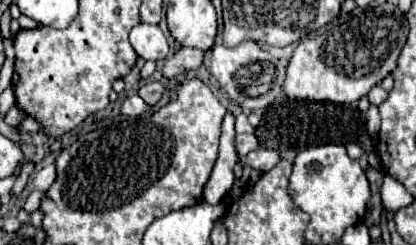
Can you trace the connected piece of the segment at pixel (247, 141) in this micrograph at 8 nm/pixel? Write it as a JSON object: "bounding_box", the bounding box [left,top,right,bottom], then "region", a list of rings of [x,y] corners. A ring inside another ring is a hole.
{"bounding_box":[235,135,259,157],"region":[[[237,135],[235,137],[235,151],[237,151],[237,155],[245,157],[249,151],[255,151],[255,149],[259,149],[259,143],[257,143],[255,135]]]}

